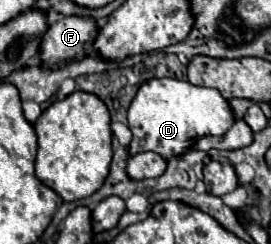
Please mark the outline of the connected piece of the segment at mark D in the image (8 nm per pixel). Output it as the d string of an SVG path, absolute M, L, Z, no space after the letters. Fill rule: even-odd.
M164 77L150 79L140 85L136 97L130 103L127 120L134 135L128 147L130 157L142 151L154 151L164 159L172 159L190 151L198 137L224 135L234 125L234 113L218 89L198 87L188 81Z

